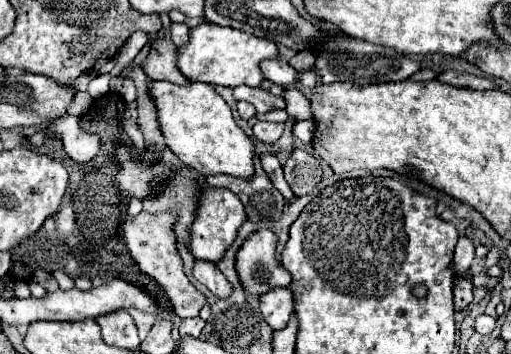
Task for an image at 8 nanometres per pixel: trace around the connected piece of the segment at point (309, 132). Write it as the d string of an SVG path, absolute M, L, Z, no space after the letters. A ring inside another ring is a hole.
M307 119L307 121L299 121L297 139L301 139L303 143L309 143L309 141L311 141L311 137L313 137L313 131L315 131L313 123L315 123L315 121L311 121L311 119Z

